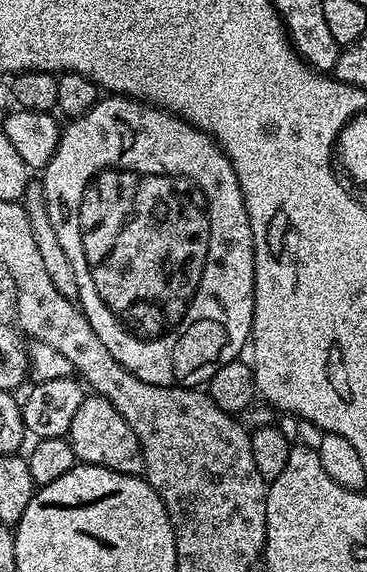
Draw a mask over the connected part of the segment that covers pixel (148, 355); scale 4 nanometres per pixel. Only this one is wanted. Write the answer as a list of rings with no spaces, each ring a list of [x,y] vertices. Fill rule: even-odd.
[[[103,95],[89,111],[70,118],[62,126],[60,142],[48,165],[42,169],[41,177],[49,223],[53,223],[57,240],[61,247],[65,247],[69,263],[73,263],[73,275],[77,275],[77,304],[87,316],[97,339],[109,347],[109,355],[113,355],[121,367],[145,383],[203,387],[215,374],[217,367],[236,360],[242,354],[239,352],[248,348],[255,306],[253,235],[249,227],[249,215],[245,211],[243,192],[237,183],[231,160],[223,154],[222,147],[210,133],[202,133],[195,125],[168,113],[166,109],[160,109],[158,105],[148,105],[146,101],[137,101],[134,97]]]

